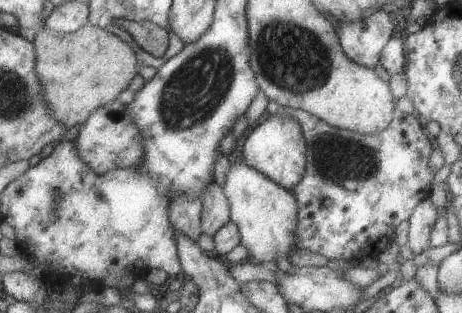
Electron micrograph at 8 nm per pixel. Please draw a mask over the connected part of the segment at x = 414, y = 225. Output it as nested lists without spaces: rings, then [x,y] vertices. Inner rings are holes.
[[[429,198],[422,200],[409,218],[409,241],[408,248],[415,254],[421,254],[431,247],[430,233],[434,224],[438,222],[439,210],[434,208],[434,204]]]

